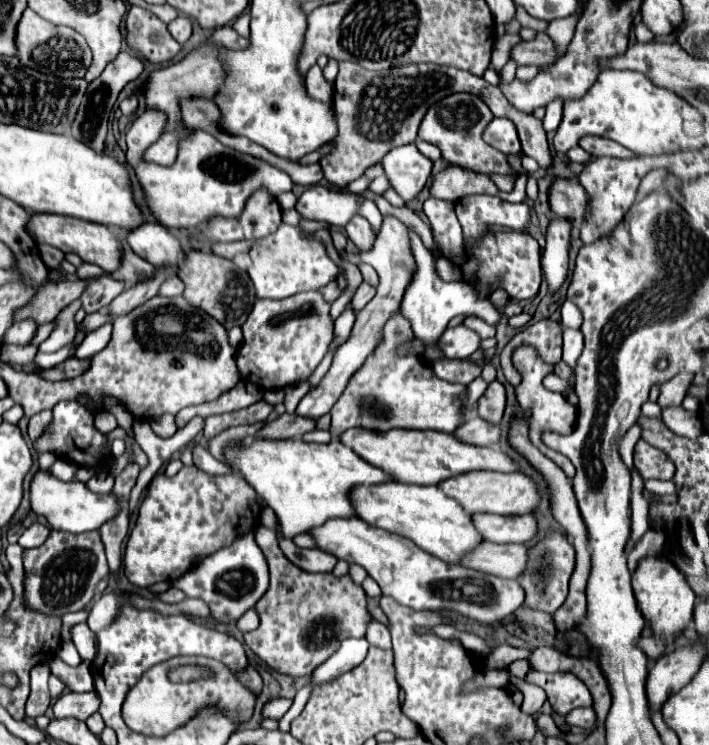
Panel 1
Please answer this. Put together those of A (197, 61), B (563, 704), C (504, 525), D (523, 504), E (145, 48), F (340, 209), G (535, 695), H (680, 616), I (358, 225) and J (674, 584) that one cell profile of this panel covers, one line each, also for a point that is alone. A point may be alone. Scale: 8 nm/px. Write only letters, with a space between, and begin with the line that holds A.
A
B
C
D
E
F
G
H J
I

